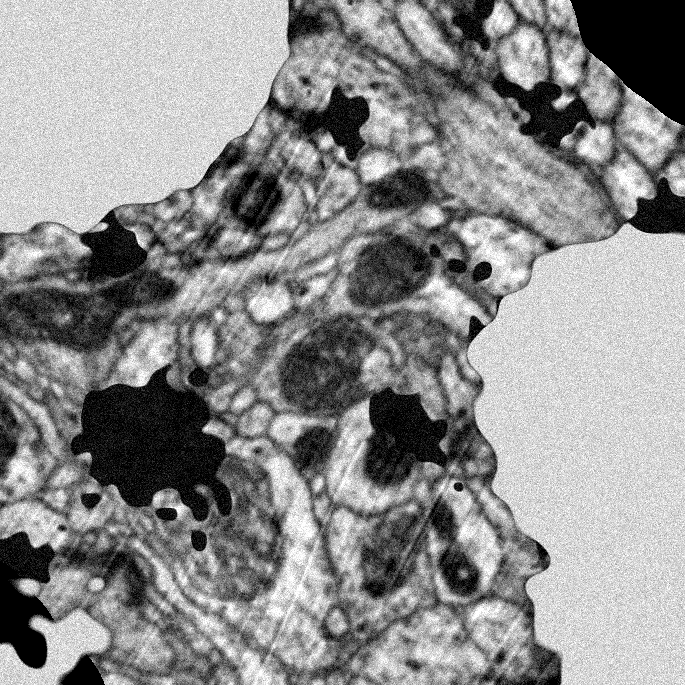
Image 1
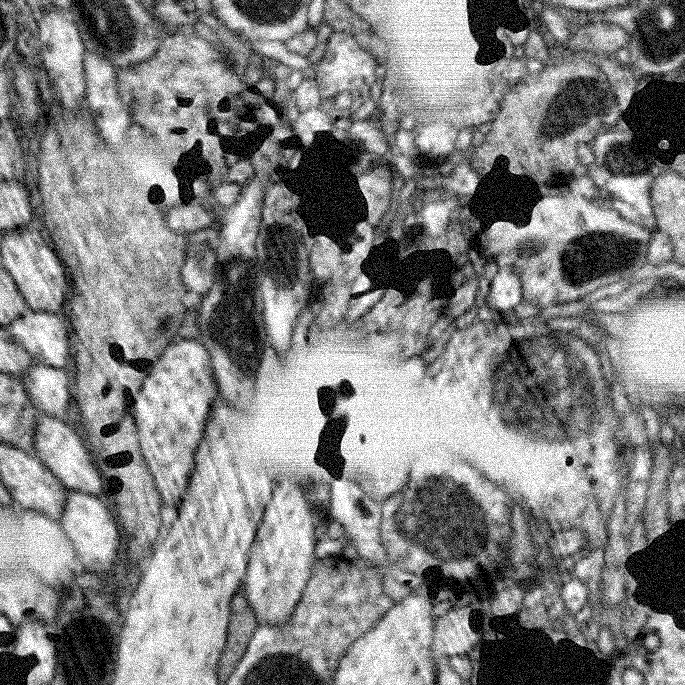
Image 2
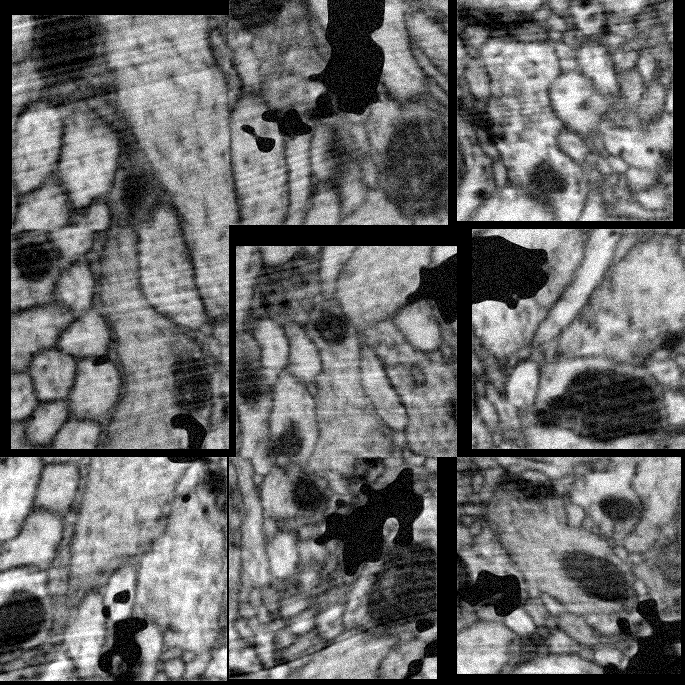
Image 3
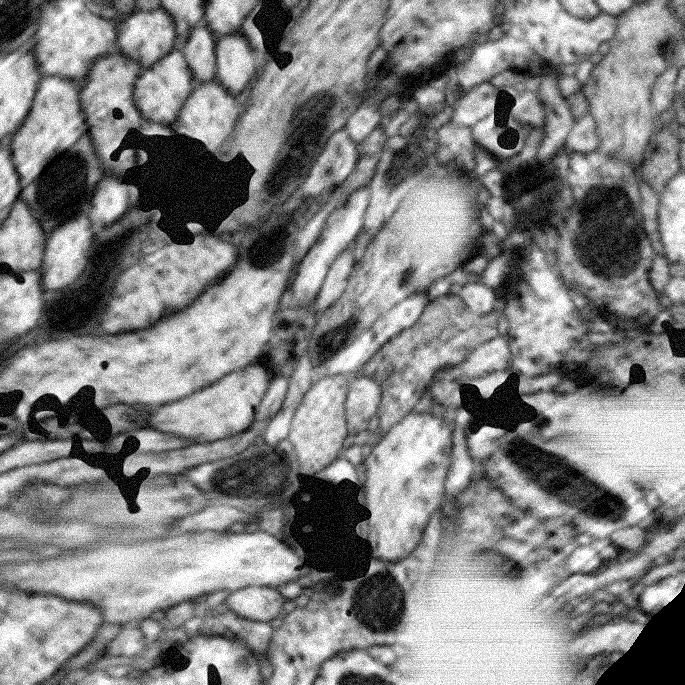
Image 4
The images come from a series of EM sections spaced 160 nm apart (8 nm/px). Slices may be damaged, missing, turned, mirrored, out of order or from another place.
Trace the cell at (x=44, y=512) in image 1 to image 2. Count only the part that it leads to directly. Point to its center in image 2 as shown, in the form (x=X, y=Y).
(x=678, y=216)

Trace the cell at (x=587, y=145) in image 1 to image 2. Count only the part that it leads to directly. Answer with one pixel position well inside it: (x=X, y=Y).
(x=47, y=389)

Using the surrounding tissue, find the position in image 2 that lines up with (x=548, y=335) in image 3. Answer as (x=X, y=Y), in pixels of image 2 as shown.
(x=535, y=319)

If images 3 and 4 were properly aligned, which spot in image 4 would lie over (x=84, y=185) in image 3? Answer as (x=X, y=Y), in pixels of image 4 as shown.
(x=33, y=271)

